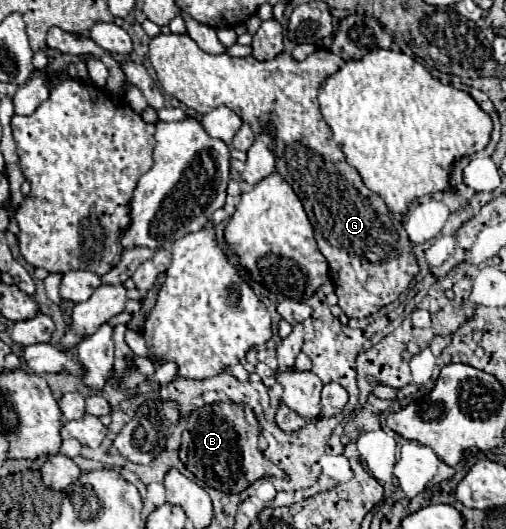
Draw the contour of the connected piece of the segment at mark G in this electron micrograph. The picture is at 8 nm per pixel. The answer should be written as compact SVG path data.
M158 34L150 40L150 62L158 74L158 82L164 92L178 98L184 106L192 108L198 114L208 114L218 106L228 106L234 110L244 122L250 124L254 134L270 132L276 144L276 172L292 184L296 196L300 198L304 210L310 212L314 224L314 238L318 242L318 250L324 254L330 266L330 278L336 286L338 306L350 318L366 318L378 312L382 306L394 302L418 274L418 262L412 252L412 242L400 222L394 216L384 200L370 192L358 170L354 170L342 150L334 144L328 124L324 122L318 106L318 90L320 84L334 72L340 70L342 58L334 56L326 48L318 48L314 54L306 56L302 62L294 60L286 52L280 52L272 60L256 60L252 56L234 58L228 54L206 54L196 46L196 42L188 34Z

